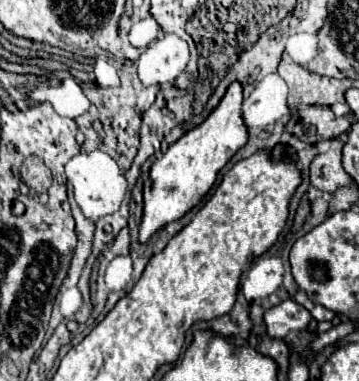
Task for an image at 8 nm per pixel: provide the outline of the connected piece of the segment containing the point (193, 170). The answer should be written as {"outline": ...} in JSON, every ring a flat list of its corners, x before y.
{"outline":[[232,83,220,101,220,105,210,113,210,117,184,133,176,143,168,147,158,159,154,159,150,167,150,201,144,203,142,221,140,221,140,243,146,243,158,229,164,225,178,221,192,207,196,207,212,185,218,179,220,169,234,157,234,153,246,145,248,131,242,121,242,87,240,83]]}

